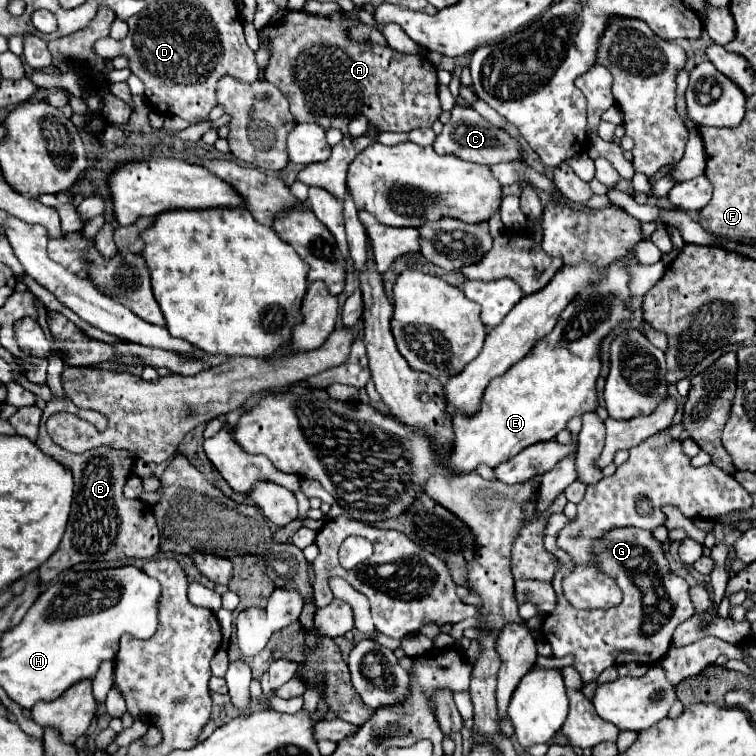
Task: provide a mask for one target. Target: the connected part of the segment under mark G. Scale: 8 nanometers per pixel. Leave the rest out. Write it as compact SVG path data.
M564 514L550 516L544 538L546 548L560 560L560 568L552 580L558 594L558 606L544 618L542 624L542 636L550 642L554 656L574 656L574 668L582 676L582 686L594 682L602 670L630 660L640 664L656 664L666 656L676 626L694 614L688 582L670 572L664 544L660 544L652 532L632 526L612 528L598 540L598 570L608 578L614 578L622 590L622 602L612 608L600 608L600 614L584 614L574 608L562 592L562 578L574 570L574 562L570 554L556 544L556 536L568 524L570 520Z

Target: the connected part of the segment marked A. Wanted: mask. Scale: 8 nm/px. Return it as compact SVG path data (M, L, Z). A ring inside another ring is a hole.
M290 12L280 26L264 28L260 34L270 42L270 64L264 72L264 78L274 84L290 102L290 112L296 122L316 122L320 126L338 128L348 134L348 122L356 116L366 116L378 130L382 132L410 132L414 128L432 126L434 120L442 114L442 106L438 100L438 80L436 68L422 56L400 54L392 48L384 46L368 46L352 42L346 32L346 24L318 16L310 16L304 12Z

